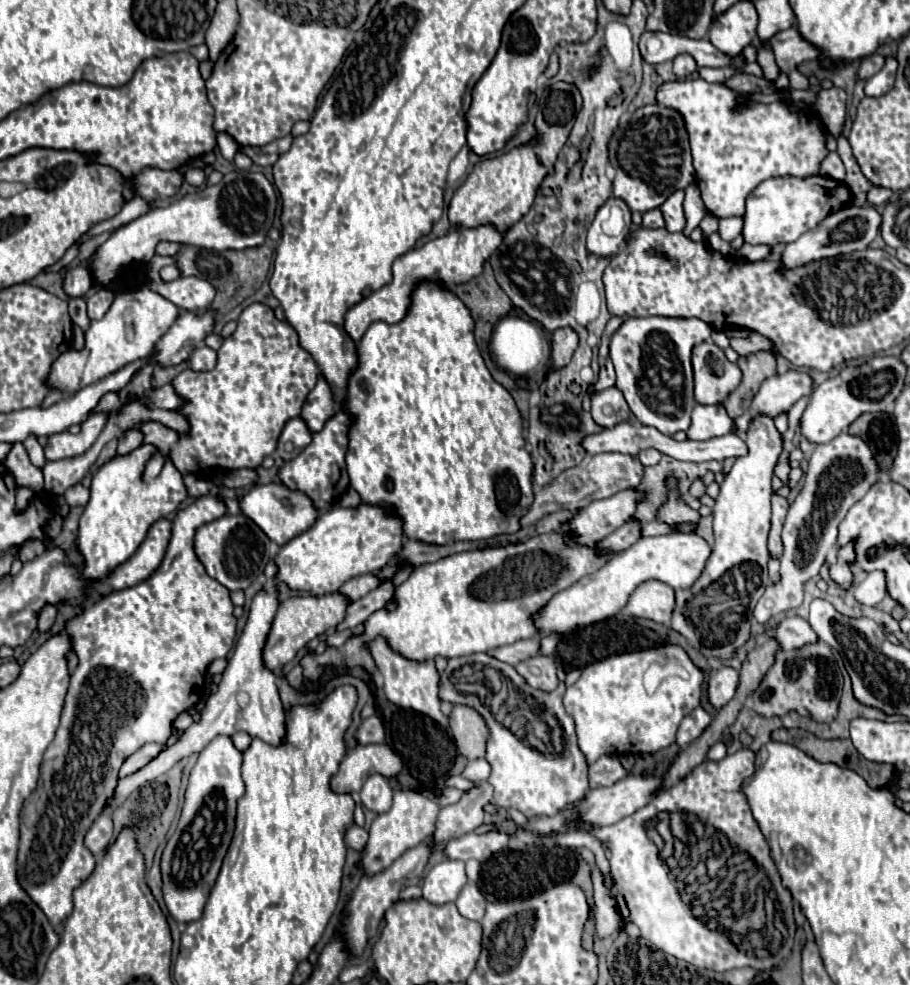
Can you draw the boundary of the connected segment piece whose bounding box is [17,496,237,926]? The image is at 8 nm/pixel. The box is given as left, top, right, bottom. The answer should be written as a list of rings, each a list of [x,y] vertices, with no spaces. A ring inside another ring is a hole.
[[[203,496],[191,506],[179,510],[173,520],[173,534],[167,554],[161,566],[147,580],[87,604],[83,612],[67,618],[65,622],[65,632],[69,634],[71,648],[79,658],[79,666],[71,672],[61,724],[53,742],[43,754],[37,788],[25,800],[21,810],[21,842],[17,862],[17,878],[21,888],[45,912],[53,926],[59,926],[71,914],[73,890],[81,886],[95,868],[95,858],[85,848],[83,838],[89,826],[111,802],[121,764],[143,744],[169,740],[173,720],[201,700],[209,664],[217,658],[225,658],[233,648],[237,620],[233,616],[229,590],[205,572],[205,566],[199,562],[193,548],[195,530],[221,518],[225,512],[225,504],[215,496]]]

